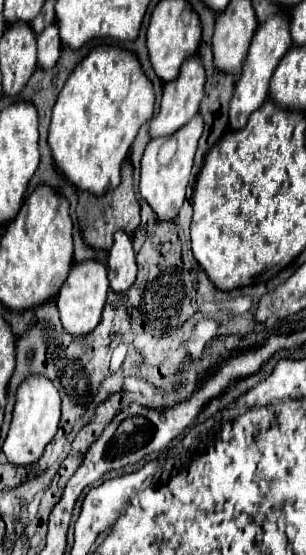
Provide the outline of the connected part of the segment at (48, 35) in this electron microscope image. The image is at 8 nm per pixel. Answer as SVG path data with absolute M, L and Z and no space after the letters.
M52 23L48 25L42 33L38 33L38 65L42 69L52 69L60 57L60 33L58 25Z

